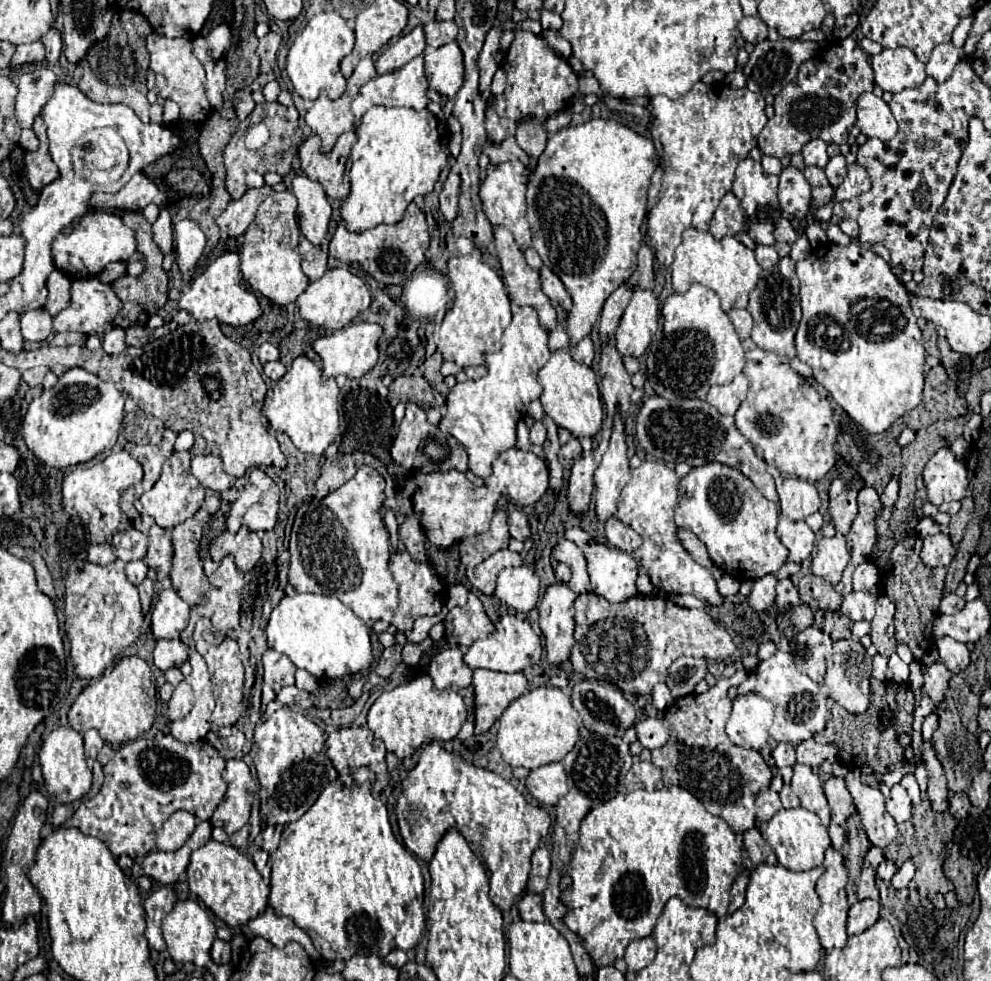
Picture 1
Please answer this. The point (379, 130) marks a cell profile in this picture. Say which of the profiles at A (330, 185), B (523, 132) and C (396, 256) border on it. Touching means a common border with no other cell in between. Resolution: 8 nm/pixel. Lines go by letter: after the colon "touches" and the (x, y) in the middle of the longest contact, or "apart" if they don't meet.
A: touches (348, 166)
B: apart
C: touches (377, 224)

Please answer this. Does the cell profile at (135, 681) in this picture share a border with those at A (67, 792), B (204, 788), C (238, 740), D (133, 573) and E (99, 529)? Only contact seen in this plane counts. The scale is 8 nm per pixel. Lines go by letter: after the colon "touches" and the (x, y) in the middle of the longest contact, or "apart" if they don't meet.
A: touches (74, 729)
B: touches (129, 741)
C: apart
D: apart
E: apart

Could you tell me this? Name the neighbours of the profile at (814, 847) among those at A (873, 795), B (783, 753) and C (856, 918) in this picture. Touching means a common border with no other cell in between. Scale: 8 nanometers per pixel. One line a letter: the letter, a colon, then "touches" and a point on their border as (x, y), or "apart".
A: apart
B: apart
C: apart

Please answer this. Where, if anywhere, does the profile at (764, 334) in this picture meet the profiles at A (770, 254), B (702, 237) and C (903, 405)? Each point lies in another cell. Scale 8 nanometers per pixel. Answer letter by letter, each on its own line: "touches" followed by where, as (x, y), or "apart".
A: touches (772, 265)
B: touches (753, 288)
C: touches (800, 306)

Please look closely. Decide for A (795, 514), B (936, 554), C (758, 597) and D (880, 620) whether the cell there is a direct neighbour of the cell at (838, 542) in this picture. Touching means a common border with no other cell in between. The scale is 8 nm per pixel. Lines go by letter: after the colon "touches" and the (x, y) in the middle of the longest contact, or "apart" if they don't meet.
A: apart
B: apart
C: apart
D: apart

